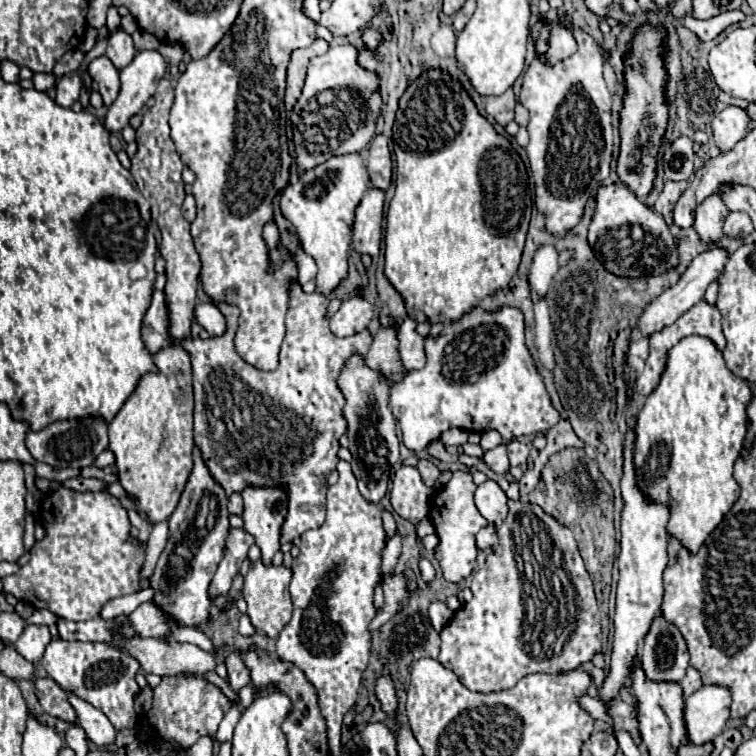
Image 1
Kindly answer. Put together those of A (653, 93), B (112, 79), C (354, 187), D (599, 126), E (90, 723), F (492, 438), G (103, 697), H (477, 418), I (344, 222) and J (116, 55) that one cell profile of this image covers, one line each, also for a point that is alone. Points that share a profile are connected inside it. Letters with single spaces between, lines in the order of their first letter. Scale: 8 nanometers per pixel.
A
B
C I
D
E
F
G
H
J

